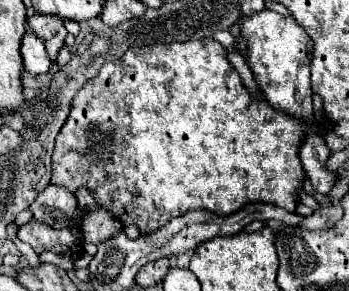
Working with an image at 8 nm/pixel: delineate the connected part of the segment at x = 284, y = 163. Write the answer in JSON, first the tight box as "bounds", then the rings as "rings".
{"bounds":[51,38,305,236],"rings":[[[209,38],[209,40],[189,40],[189,42],[171,42],[171,44],[159,44],[153,48],[131,48],[121,62],[109,62],[105,64],[99,74],[89,80],[73,98],[71,102],[71,112],[69,118],[65,120],[57,140],[55,140],[55,150],[53,150],[53,172],[51,172],[51,182],[57,186],[67,188],[69,192],[77,192],[79,188],[85,188],[95,200],[99,208],[105,208],[113,218],[117,218],[123,226],[137,224],[141,234],[147,236],[161,226],[165,226],[169,220],[187,214],[189,210],[207,210],[217,216],[229,216],[237,212],[237,208],[243,208],[245,204],[251,204],[253,200],[277,204],[289,212],[295,210],[297,204],[297,188],[301,186],[305,172],[301,168],[297,148],[303,140],[305,126],[283,112],[271,108],[265,100],[255,100],[243,86],[239,74],[235,68],[229,64],[225,58],[223,46]]]}

